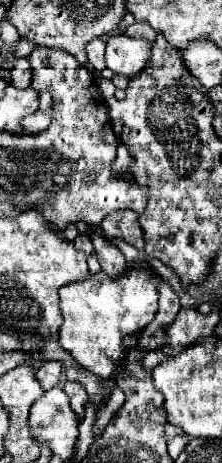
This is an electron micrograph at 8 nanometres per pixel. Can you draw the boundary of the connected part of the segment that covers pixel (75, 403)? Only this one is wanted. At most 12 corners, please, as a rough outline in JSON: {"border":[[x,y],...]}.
{"border":[[65,381],[71,409],[83,419],[87,393],[77,381]]}

